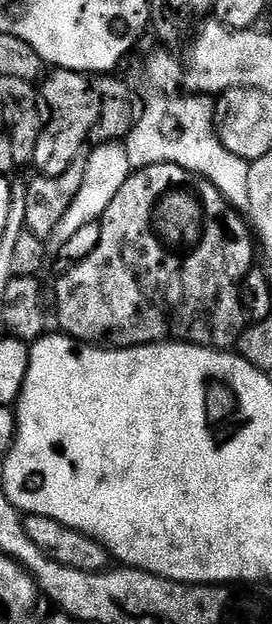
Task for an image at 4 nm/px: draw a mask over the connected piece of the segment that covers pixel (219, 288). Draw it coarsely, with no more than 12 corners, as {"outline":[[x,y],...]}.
{"outline":[[133,171],[61,333],[229,351],[255,269],[207,178]]}

